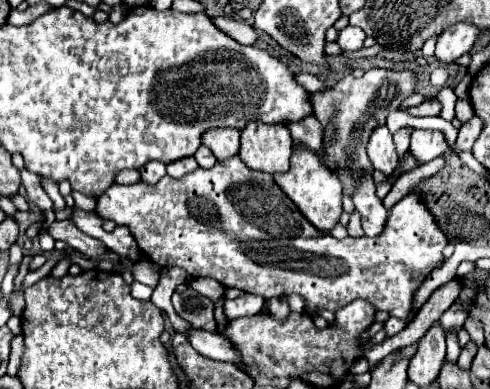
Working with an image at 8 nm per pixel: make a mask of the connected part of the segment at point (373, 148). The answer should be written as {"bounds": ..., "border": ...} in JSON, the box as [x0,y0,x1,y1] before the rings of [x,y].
{"bounds":[368,126,398,174],"border":[[[386,126],[374,128],[372,136],[368,138],[368,158],[372,166],[384,174],[390,174],[398,164],[398,154],[392,142],[392,134]]]}

